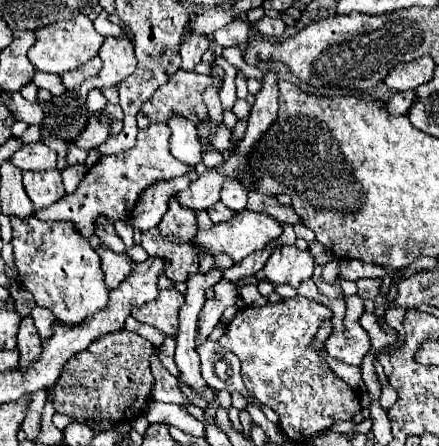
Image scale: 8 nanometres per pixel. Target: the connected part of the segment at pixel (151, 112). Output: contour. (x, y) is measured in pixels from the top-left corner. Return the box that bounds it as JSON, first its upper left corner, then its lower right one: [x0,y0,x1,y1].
[142,70,212,124]

